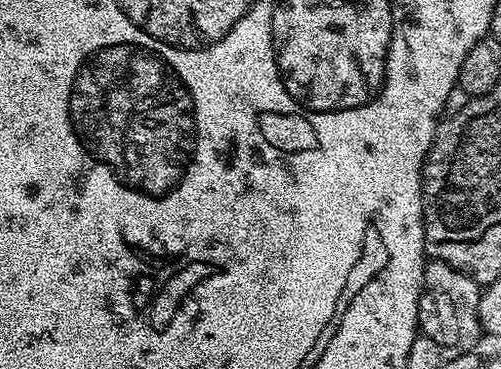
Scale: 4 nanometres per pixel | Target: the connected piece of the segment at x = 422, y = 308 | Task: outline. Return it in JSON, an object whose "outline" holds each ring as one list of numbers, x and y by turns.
{"outline":[[429,260,425,266,423,290,419,298,417,323,420,331,450,353,474,351,478,347,477,339,483,336,479,318,482,291,482,285,470,278,466,272,458,272,450,264,438,260]]}

